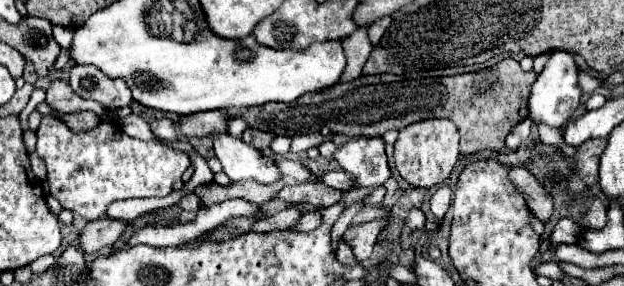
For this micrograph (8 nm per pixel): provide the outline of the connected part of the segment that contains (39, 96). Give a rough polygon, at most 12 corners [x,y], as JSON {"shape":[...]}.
{"shape":[[35,88],[29,106],[19,114],[23,130],[27,130],[27,116],[35,104],[45,100],[45,90]]}

